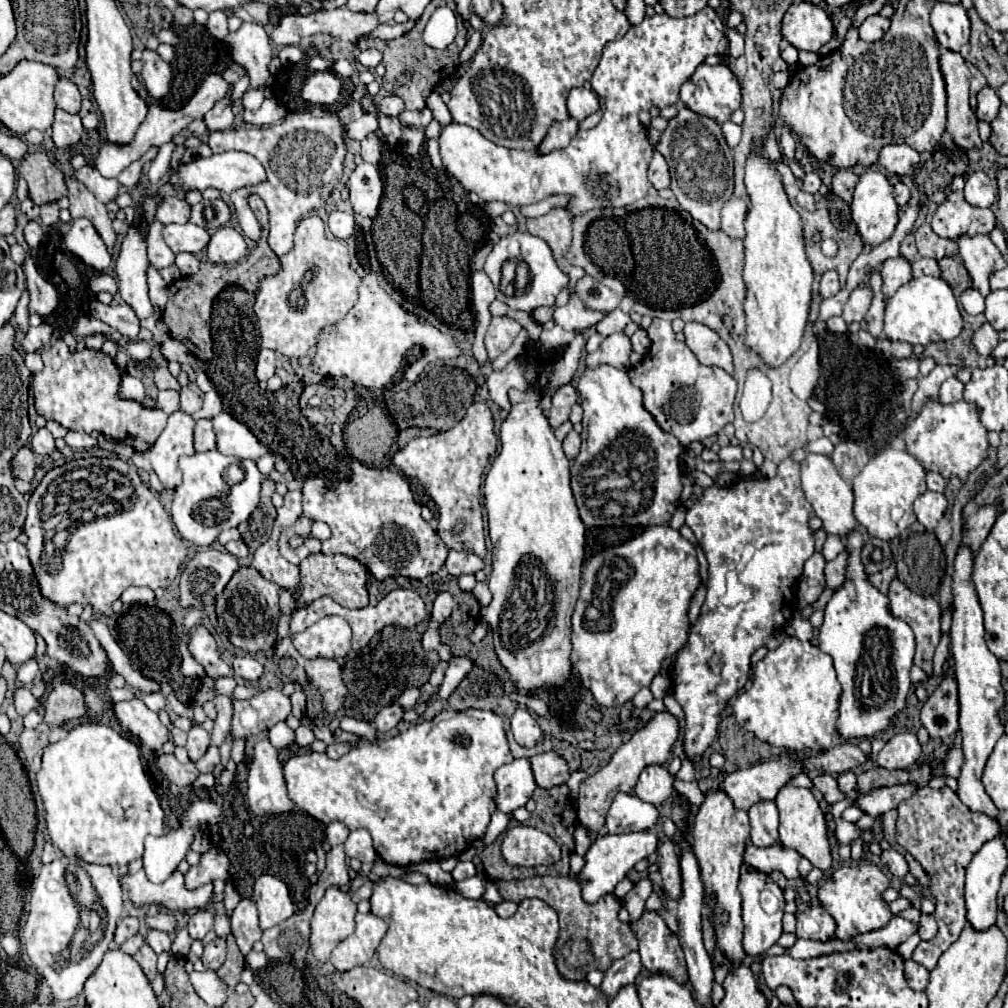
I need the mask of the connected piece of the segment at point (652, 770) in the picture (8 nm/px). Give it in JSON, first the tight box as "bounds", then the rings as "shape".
{"bounds":[635,766,673,806],"shape":[[[647,766],[635,786],[635,794],[645,800],[651,802],[655,806],[659,806],[661,802],[665,802],[671,794],[673,794],[673,776],[667,772],[665,766]]]}

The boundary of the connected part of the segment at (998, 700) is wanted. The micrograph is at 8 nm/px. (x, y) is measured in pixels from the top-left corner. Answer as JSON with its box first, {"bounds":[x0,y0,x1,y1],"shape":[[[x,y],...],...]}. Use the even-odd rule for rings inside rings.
{"bounds":[951,544,1005,818],"shape":[[[961,544],[955,556],[955,572],[953,572],[953,624],[951,624],[951,656],[953,656],[953,670],[959,684],[959,730],[963,736],[963,756],[965,762],[959,774],[957,794],[961,802],[971,808],[973,812],[987,814],[989,818],[999,818],[999,808],[987,796],[981,776],[985,762],[995,746],[995,742],[1005,734],[1003,724],[999,720],[999,710],[1005,704],[1005,690],[1001,684],[1001,668],[995,654],[985,644],[985,628],[983,628],[983,610],[979,606],[979,598],[975,592],[975,584],[971,580],[973,574],[973,560],[975,552]]]}

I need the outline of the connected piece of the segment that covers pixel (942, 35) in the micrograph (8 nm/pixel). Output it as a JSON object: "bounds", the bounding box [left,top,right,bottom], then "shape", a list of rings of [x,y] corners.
{"bounds":[931,2,969,52],"shape":[[[937,2],[931,10],[931,26],[941,48],[959,52],[969,42],[969,18],[961,4]]]}

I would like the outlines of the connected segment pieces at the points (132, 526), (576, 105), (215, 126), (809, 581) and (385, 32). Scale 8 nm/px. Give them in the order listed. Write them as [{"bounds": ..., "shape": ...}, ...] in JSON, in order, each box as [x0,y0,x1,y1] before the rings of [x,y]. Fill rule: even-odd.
[{"bounds":[23,458,187,618],"shape":[[[81,458],[81,460],[71,460],[71,462],[65,462],[63,466],[57,466],[57,468],[49,470],[43,476],[43,480],[39,482],[39,486],[33,490],[31,498],[29,498],[27,520],[25,520],[23,530],[29,536],[29,540],[27,540],[27,552],[29,552],[29,562],[33,566],[37,582],[39,582],[41,596],[47,598],[47,600],[51,600],[59,608],[65,608],[65,606],[71,606],[71,604],[83,604],[83,606],[89,604],[93,608],[93,612],[99,614],[99,616],[103,616],[103,618],[107,618],[107,616],[113,614],[113,608],[111,608],[113,602],[129,586],[147,586],[151,590],[155,590],[155,588],[167,588],[181,574],[181,562],[187,558],[187,544],[183,542],[183,538],[179,538],[179,532],[175,530],[175,524],[171,522],[171,516],[165,512],[165,508],[159,502],[159,498],[141,482],[137,470],[131,464],[127,464],[127,462],[119,460],[119,458]],[[43,522],[57,522],[57,534],[55,534],[55,538],[47,538],[45,536]]]},{"bounds":[567,88,599,120],"shape":[[[573,88],[567,96],[567,110],[569,116],[575,120],[583,120],[589,114],[599,110],[599,98],[593,90],[587,88]]]},{"bounds":[203,92,235,132],"shape":[[[229,92],[225,98],[221,98],[221,100],[205,114],[203,120],[205,120],[205,124],[207,124],[207,128],[209,128],[211,132],[215,132],[215,130],[227,130],[227,128],[233,124],[235,114],[231,112],[229,100],[231,100],[231,92]]]},{"bounds":[797,552,825,606],"shape":[[[815,552],[805,562],[805,572],[803,572],[799,586],[797,586],[797,600],[801,606],[813,604],[821,596],[821,592],[825,590],[823,568],[825,568],[825,558],[821,552]]]},{"bounds":[359,20,415,40],"shape":[[[408,20],[405,23],[396,23],[393,26],[389,24],[385,24],[385,26],[377,26],[373,32],[369,32],[369,34],[361,36],[359,40],[363,40],[363,38],[381,38],[381,40],[392,40],[411,30],[414,25],[415,21]]]}]

